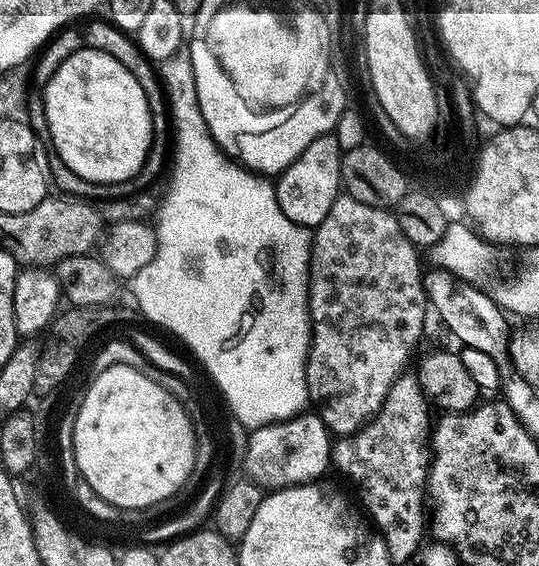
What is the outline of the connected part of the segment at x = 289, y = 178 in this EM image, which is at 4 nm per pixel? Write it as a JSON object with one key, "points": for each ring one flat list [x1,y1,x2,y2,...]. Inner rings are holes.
{"points":[[327,133,314,139,314,143,310,143,310,147,306,147,306,151,302,151,302,155,275,178,276,198,278,207,282,207,282,215,305,227,320,225,336,197,342,193,341,171,342,150,336,136]]}

